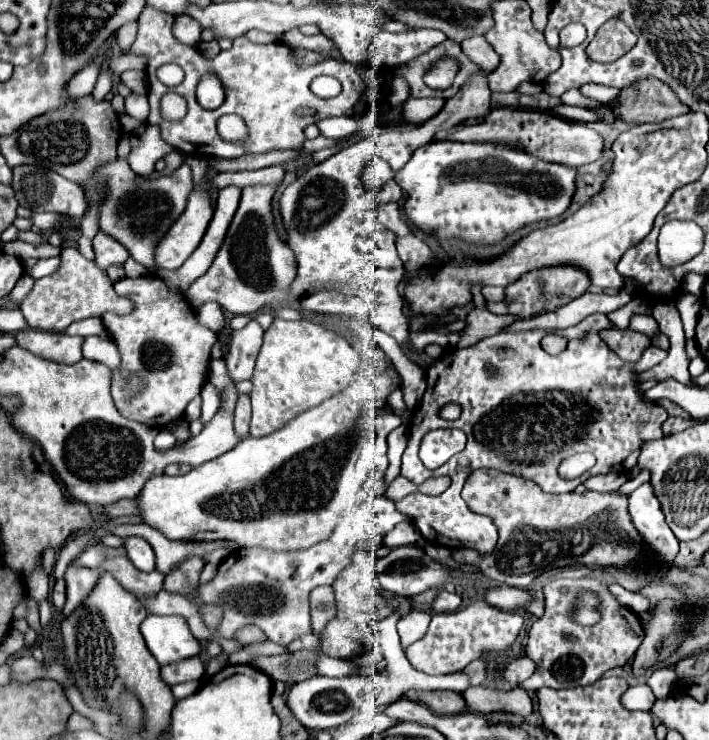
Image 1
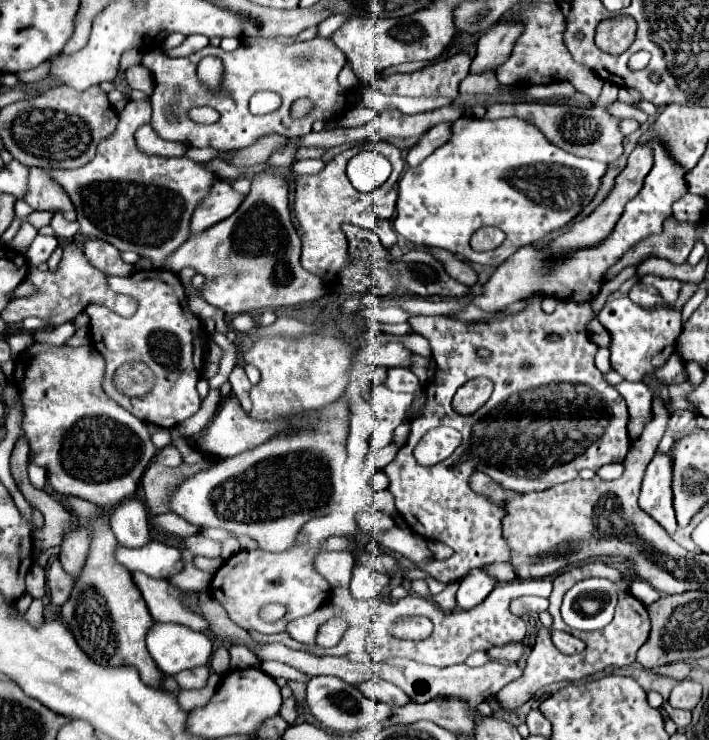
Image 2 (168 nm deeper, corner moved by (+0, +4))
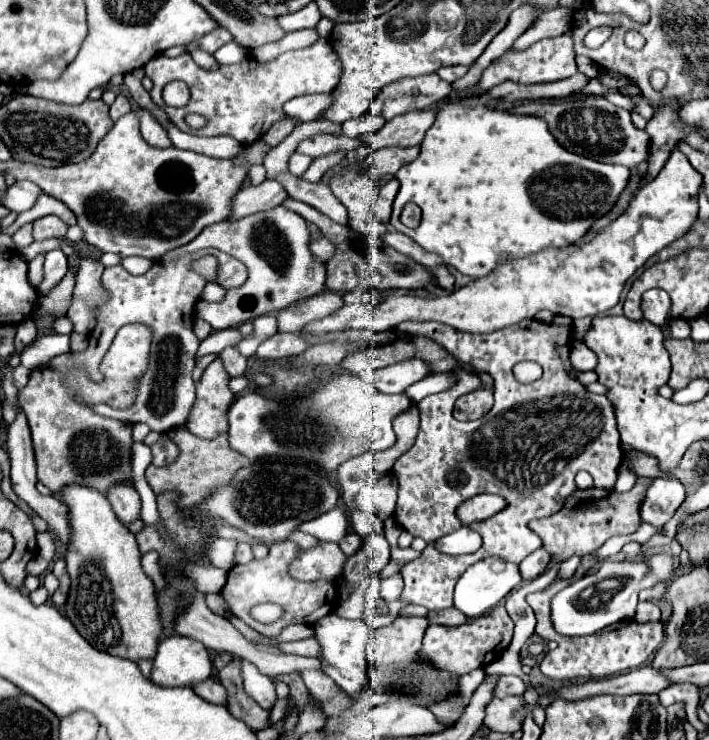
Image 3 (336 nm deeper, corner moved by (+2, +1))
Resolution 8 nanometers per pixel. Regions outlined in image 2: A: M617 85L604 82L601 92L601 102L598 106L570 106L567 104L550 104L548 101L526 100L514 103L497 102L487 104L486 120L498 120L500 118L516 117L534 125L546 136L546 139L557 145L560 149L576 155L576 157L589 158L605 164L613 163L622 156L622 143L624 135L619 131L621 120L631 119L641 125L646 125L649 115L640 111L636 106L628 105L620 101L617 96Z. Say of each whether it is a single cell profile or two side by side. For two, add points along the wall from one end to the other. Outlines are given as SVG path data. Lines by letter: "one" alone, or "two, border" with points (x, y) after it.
A: two, border (617, 98), (606, 109), (620, 120)

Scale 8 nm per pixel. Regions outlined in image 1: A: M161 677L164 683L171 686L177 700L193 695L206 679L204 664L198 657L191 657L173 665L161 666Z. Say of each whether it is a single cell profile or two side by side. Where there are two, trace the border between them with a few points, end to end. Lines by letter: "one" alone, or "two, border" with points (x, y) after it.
A: two, border (201, 682), (191, 680), (179, 682), (171, 686)

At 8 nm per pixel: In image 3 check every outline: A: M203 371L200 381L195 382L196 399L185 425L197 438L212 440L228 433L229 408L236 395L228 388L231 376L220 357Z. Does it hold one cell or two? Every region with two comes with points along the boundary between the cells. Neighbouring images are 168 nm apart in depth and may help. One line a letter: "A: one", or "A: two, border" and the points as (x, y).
A: one

